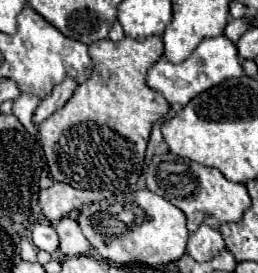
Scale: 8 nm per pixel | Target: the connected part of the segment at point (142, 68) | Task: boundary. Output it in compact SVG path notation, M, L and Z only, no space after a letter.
M124 37L114 43L110 39L102 39L90 45L92 61L96 63L92 79L78 85L76 93L70 101L50 115L44 123L38 125L40 143L46 153L46 161L50 167L50 175L54 181L68 183L76 189L106 189L122 191L134 185L142 173L146 145L150 139L152 125L168 115L168 101L156 93L156 89L146 85L148 69L164 55L164 43L160 37L148 37L144 41L136 41L132 37Z

